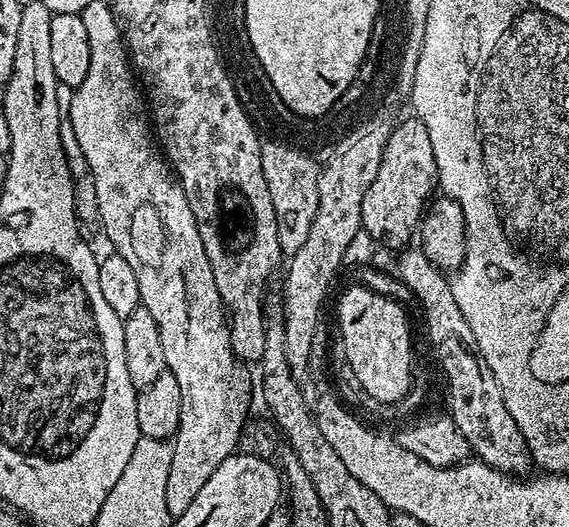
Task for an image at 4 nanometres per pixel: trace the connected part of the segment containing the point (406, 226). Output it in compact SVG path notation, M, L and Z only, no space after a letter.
M415 117L404 119L393 126L382 153L382 165L378 165L378 177L370 181L366 197L362 197L361 228L370 235L373 244L404 249L413 242L421 218L433 198L432 190L438 187L434 145L430 145L430 133L426 125Z

